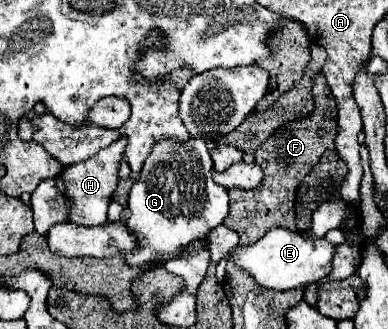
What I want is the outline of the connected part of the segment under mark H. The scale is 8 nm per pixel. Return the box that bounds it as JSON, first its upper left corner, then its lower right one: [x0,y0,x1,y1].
[56,137,126,227]

